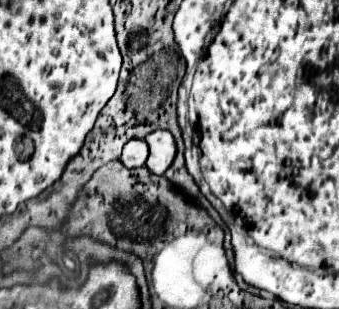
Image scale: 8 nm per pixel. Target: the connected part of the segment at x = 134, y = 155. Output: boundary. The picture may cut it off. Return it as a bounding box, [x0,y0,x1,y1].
[121,140,149,168]

